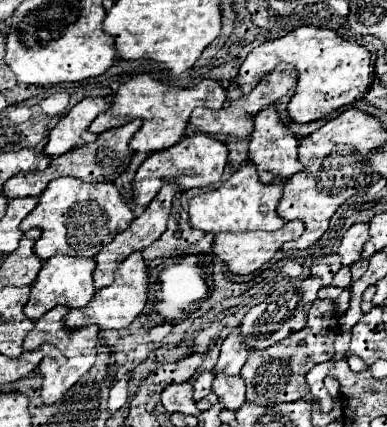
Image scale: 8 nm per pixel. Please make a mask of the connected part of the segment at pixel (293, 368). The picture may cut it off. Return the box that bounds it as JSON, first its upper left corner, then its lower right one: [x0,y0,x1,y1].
[241,299,340,406]

